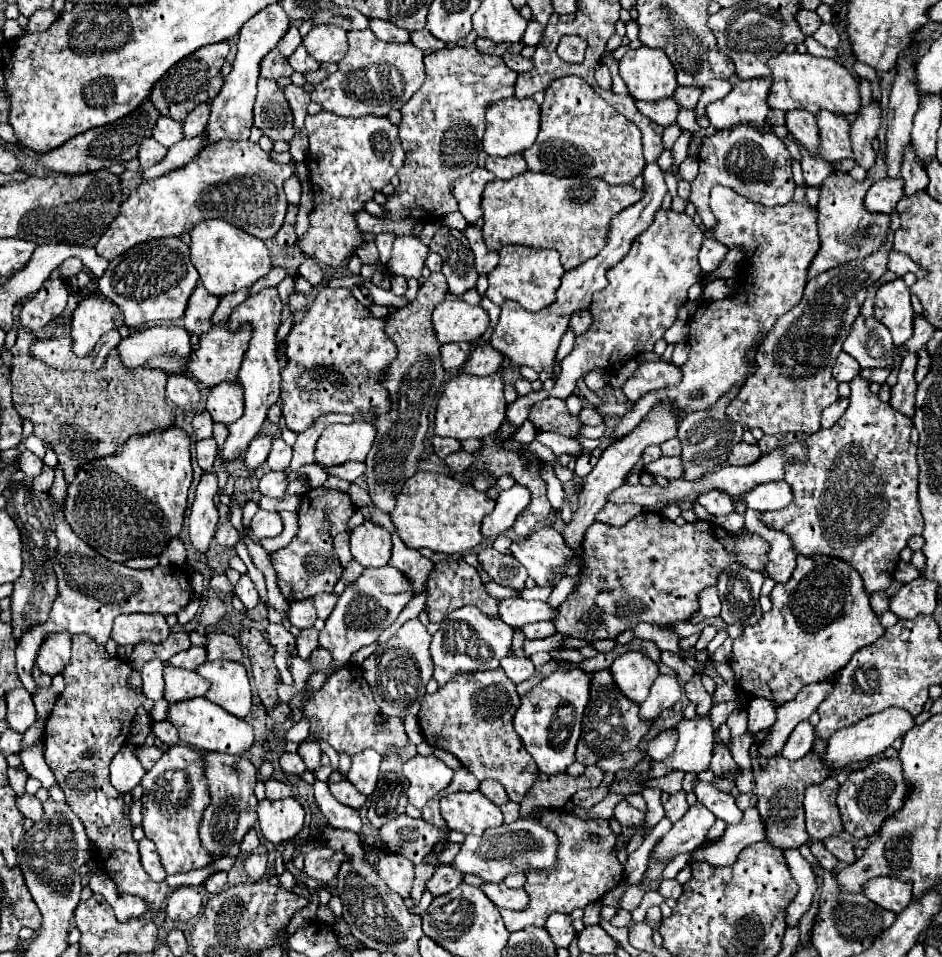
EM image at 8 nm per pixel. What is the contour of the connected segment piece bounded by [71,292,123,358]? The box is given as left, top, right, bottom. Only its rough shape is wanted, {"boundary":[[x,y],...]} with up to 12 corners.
{"boundary":[[93,292],[73,312],[71,348],[91,354],[103,334],[123,326],[115,304]]}

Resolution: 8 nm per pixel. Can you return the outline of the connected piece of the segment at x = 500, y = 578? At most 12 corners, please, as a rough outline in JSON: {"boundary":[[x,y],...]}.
{"boundary":[[481,550],[479,564],[501,586],[525,588],[527,572],[513,554]]}

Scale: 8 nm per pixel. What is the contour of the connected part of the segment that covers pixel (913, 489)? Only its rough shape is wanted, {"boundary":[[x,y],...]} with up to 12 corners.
{"boundary":[[855,376],[763,512],[889,588],[923,532],[911,420]]}

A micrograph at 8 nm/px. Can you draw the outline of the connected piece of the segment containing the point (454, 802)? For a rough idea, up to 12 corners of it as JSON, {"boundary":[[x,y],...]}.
{"boundary":[[479,790],[441,800],[451,830],[481,836],[503,824],[497,804]]}

